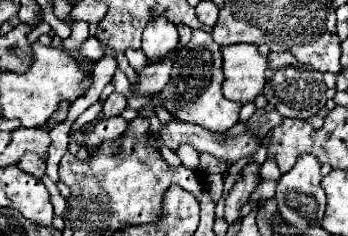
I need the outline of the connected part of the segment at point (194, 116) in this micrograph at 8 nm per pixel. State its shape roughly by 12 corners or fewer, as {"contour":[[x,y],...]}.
{"contour":[[193,30],[175,56],[163,108],[227,132],[241,104],[221,94],[221,50]]}

